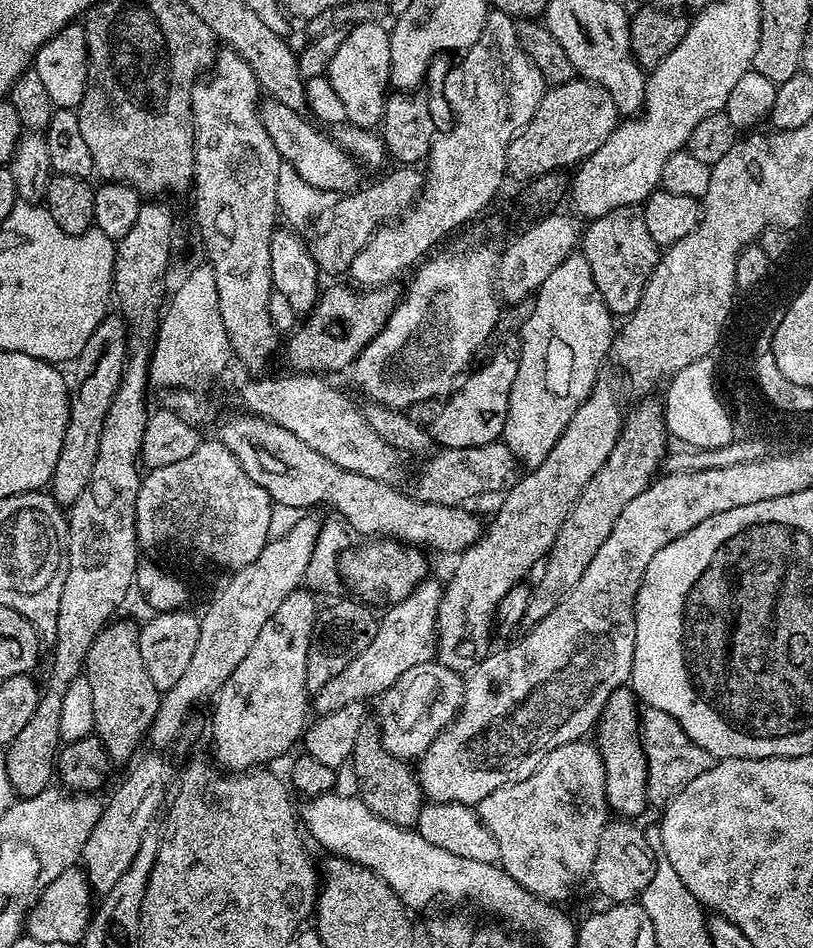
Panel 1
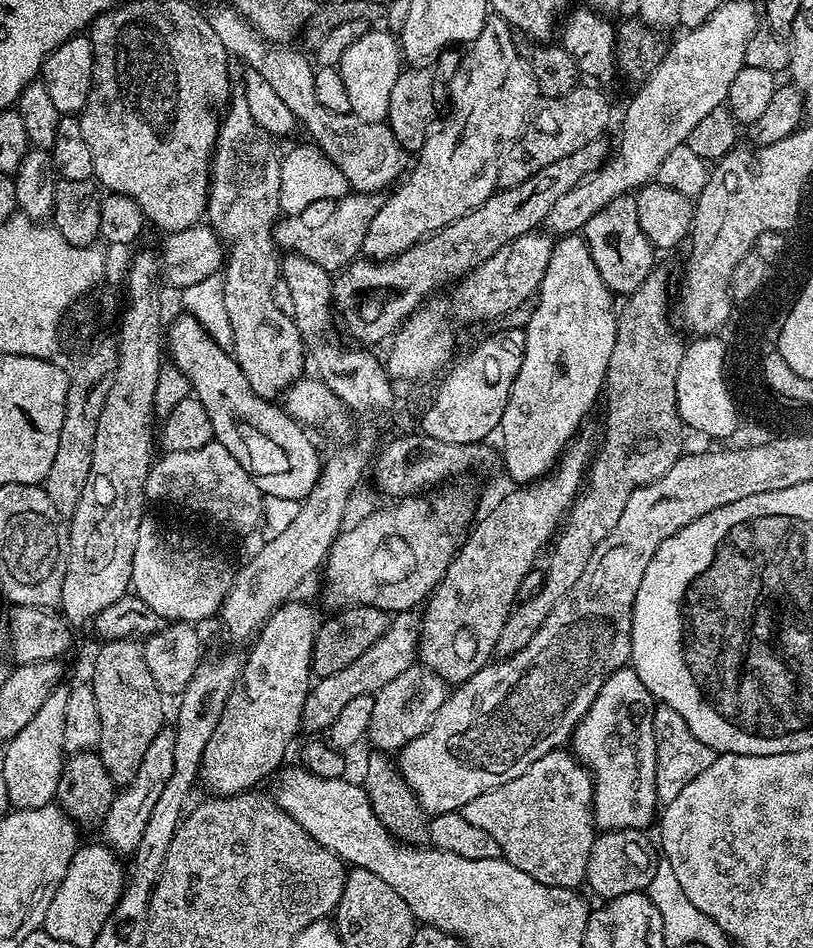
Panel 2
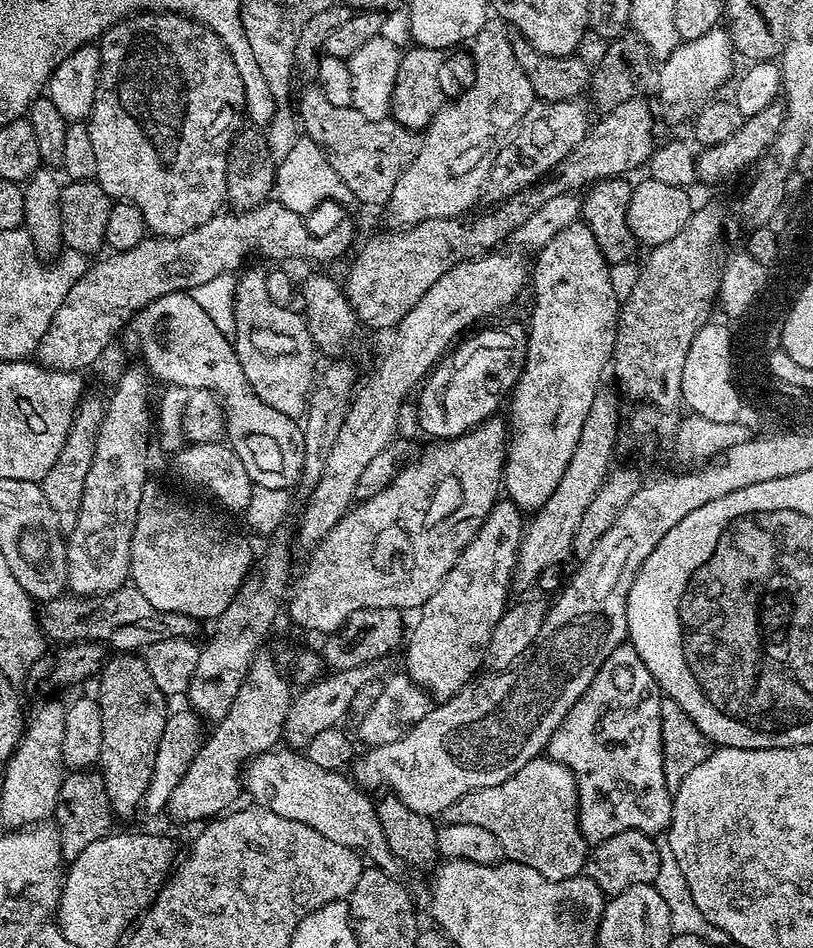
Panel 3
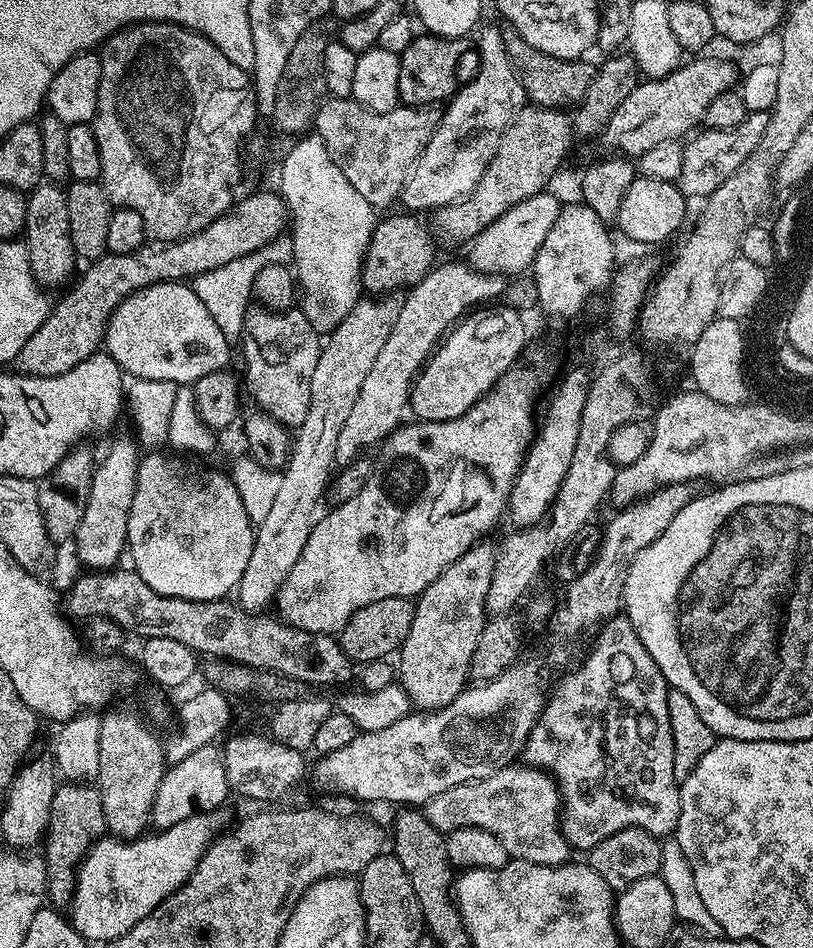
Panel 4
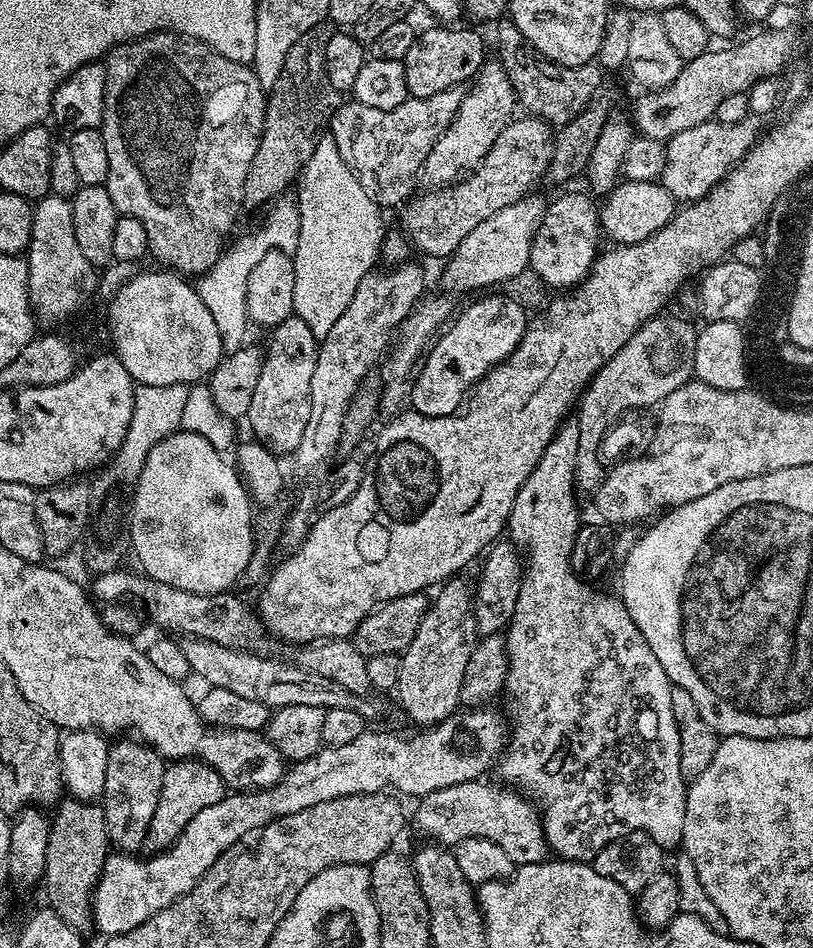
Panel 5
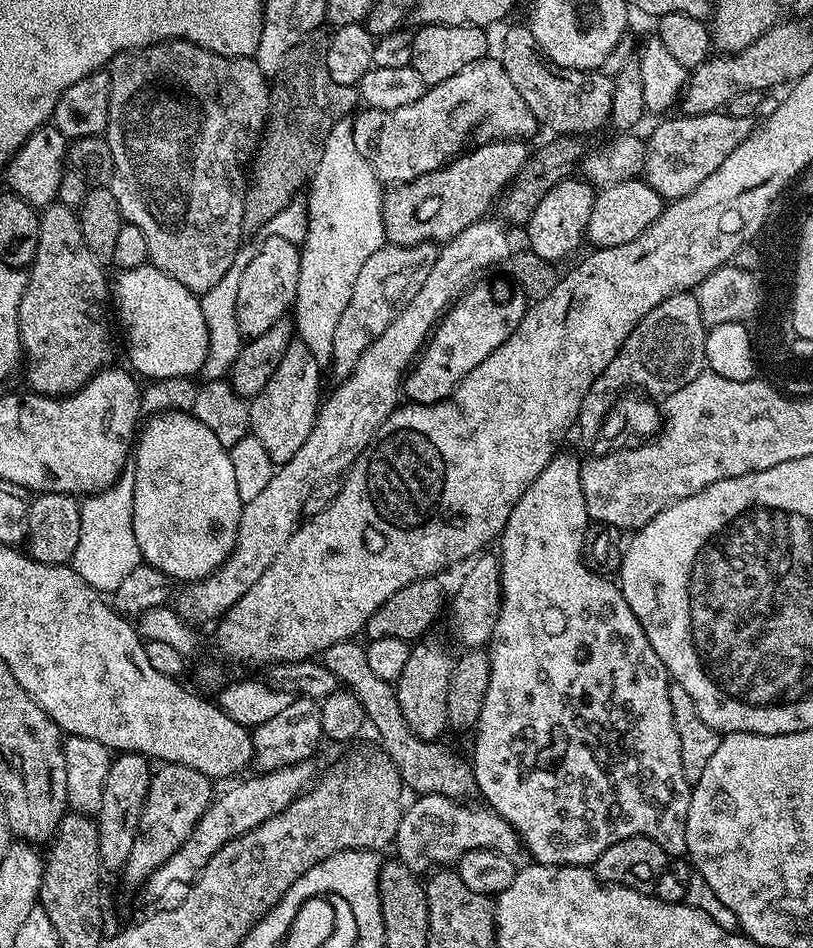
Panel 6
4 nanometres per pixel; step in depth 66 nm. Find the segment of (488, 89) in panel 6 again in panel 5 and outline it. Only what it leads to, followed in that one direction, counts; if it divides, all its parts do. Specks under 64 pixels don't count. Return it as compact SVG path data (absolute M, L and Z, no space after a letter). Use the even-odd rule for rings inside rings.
M454 87L450 90L442 90L438 94L430 94L429 96L422 96L419 98L409 98L402 102L402 106L394 106L394 110L390 110L389 112L386 110L374 110L374 106L366 106L365 104L358 104L355 102L349 102L349 104L348 102L344 102L341 103L340 107L337 108L336 112L332 115L330 121L330 138L338 146L338 152L342 154L342 158L346 164L352 168L352 172L358 178L360 185L368 191L370 198L375 204L379 204L381 209L388 210L388 208L396 207L396 209L399 209L401 205L413 195L414 189L412 189L412 187L416 184L415 176L419 177L421 175L424 163L426 162L426 158L430 154L432 147L438 142L440 135L448 129L453 118L456 116L456 112L460 108L460 101L462 99L462 92L460 91L461 89L459 87Z

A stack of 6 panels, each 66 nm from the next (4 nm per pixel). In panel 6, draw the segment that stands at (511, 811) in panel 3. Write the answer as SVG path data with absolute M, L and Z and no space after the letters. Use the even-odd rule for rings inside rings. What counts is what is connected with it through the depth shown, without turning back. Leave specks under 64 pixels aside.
M420 794L415 799L409 808L407 805L401 811L394 841L395 855L403 864L410 866L412 872L424 874L437 866L455 865L464 852L478 848L489 848L510 857L515 857L519 849L521 851L519 833L493 808L471 808L471 803L451 800L449 796Z

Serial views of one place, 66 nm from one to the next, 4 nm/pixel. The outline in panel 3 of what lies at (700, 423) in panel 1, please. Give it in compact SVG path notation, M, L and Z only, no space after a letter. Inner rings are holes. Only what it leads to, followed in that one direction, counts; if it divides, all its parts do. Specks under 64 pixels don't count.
M709 322L694 334L694 342L690 345L690 351L686 356L685 369L682 370L683 403L686 406L694 406L700 412L704 412L710 418L716 420L730 420L738 412L738 398L730 384L730 356L728 347L734 342L733 333L728 333L724 324Z

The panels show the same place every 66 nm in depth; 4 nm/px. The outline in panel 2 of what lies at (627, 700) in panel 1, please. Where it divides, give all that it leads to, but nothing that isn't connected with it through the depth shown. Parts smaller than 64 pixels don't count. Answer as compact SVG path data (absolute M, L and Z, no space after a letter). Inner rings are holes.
M625 666L616 669L604 680L602 690L598 690L598 698L586 710L586 714L572 731L570 751L592 774L594 798L592 814L596 817L597 829L606 832L617 832L627 828L651 829L658 816L660 798L656 793L656 739L654 738L654 722L652 710L654 701L650 690L642 682L635 668Z

